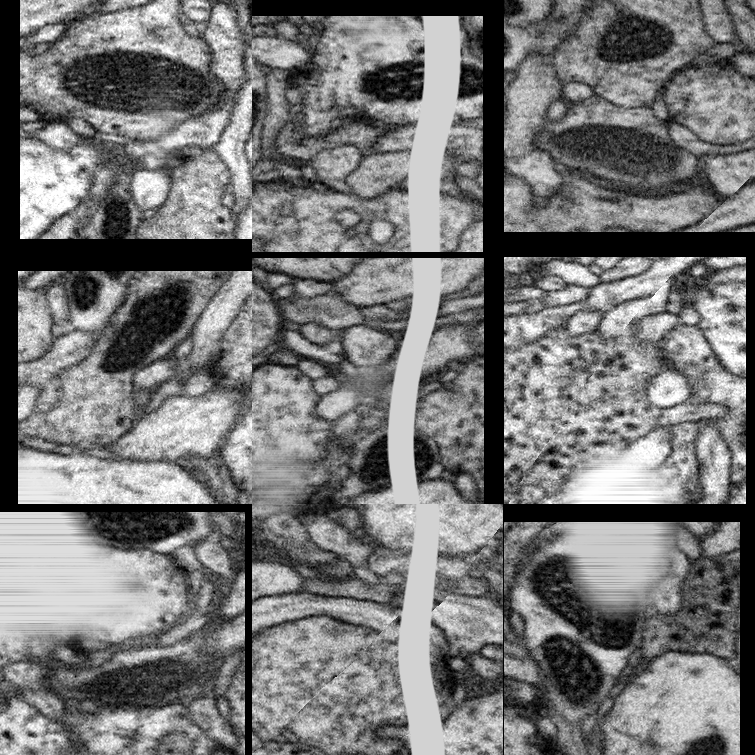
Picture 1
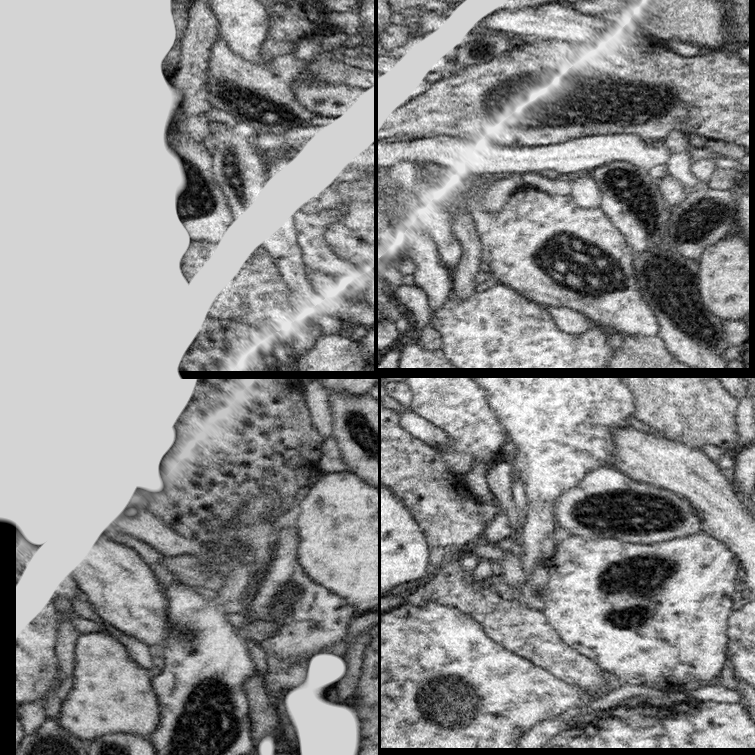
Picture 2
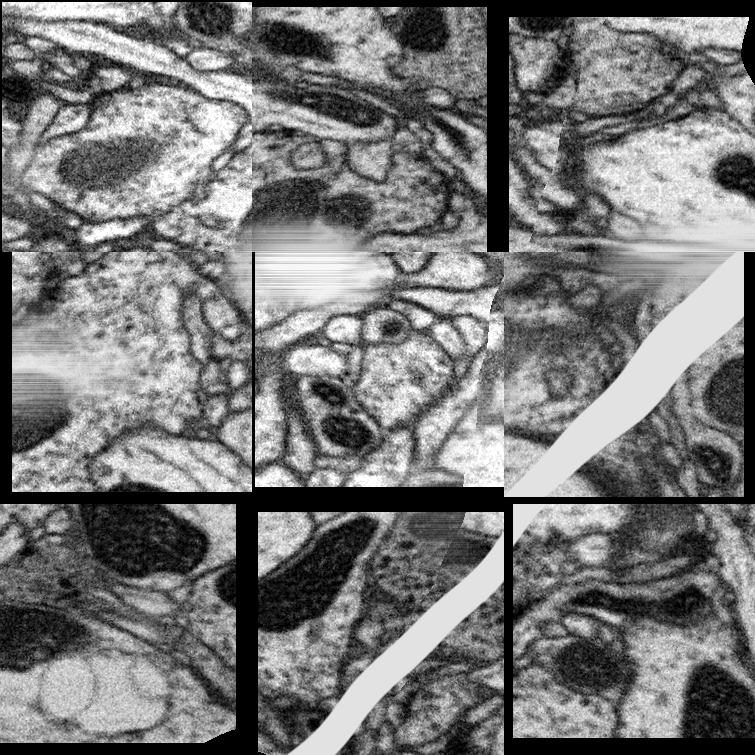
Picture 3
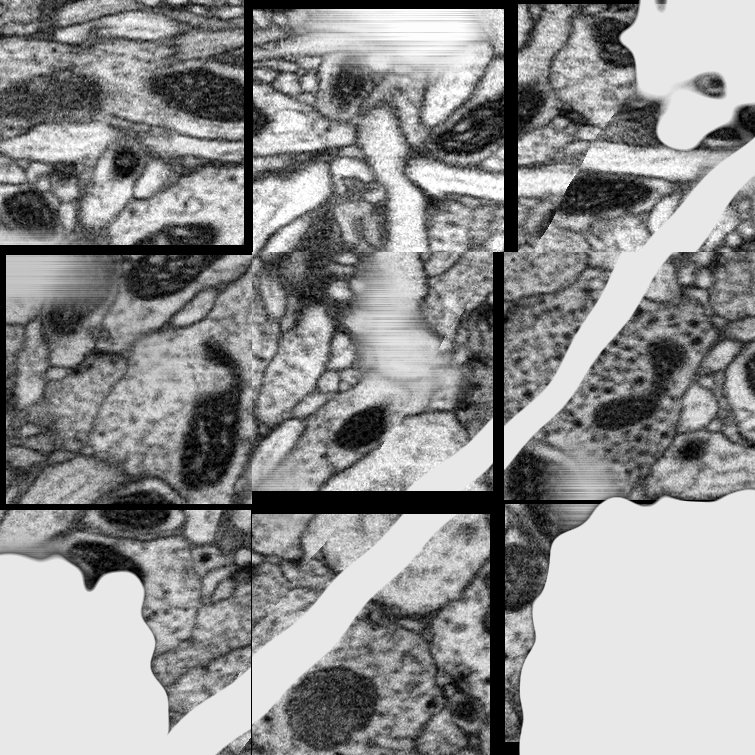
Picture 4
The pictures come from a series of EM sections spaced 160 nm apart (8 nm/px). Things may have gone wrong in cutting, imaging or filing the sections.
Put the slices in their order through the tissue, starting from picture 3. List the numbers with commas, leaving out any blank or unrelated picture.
3, 1, 2, 4

